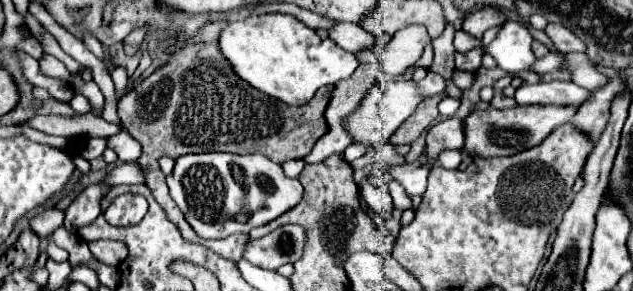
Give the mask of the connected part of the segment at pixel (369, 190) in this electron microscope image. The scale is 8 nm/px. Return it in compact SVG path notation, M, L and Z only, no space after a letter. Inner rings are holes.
M366 176L362 182L358 182L358 188L362 192L362 200L380 214L382 218L390 218L394 204L392 204L392 196L388 192L388 186L384 180L376 178L376 176Z

